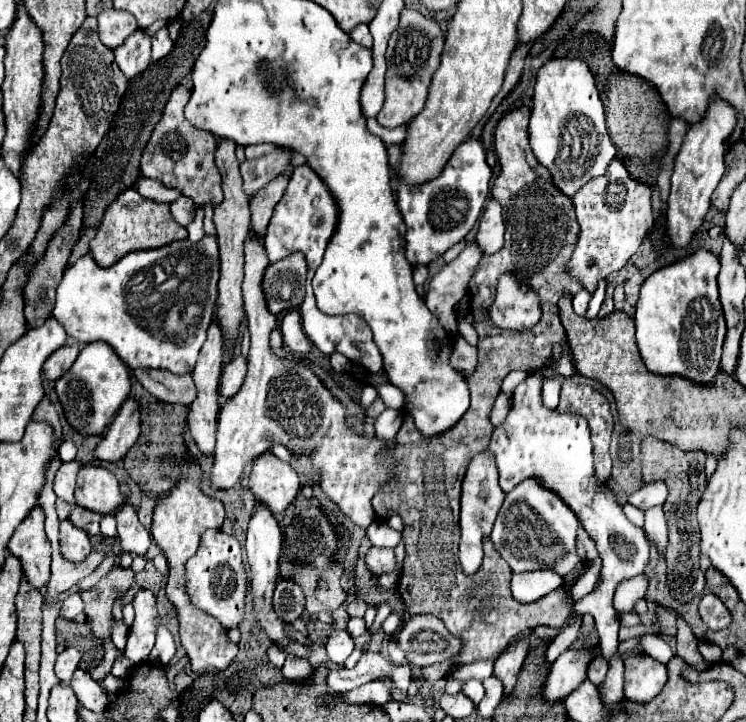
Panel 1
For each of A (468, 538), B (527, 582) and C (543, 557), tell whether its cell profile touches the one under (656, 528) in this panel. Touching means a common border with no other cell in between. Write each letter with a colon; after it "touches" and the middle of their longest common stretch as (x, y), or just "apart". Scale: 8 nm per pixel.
A: apart
B: apart
C: apart

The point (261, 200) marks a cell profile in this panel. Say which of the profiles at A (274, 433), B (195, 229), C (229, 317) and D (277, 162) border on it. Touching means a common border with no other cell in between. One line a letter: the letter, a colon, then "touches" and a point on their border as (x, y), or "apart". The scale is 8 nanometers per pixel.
A: touches (255, 236)
B: apart
C: touches (250, 215)
D: touches (266, 184)

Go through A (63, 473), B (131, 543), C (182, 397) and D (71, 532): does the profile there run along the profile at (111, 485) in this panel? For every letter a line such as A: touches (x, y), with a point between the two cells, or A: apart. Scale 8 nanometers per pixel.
A: touches (75, 483)
B: touches (119, 507)
C: apart
D: apart

